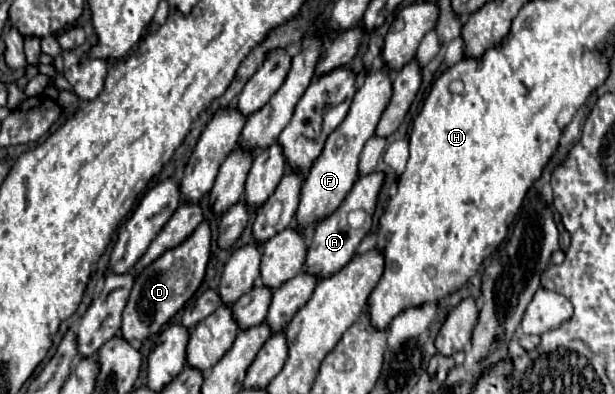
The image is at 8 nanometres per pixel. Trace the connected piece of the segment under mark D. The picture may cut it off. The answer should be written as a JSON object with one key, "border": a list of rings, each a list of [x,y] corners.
{"border":[[[202,223],[182,245],[166,251],[152,265],[148,265],[134,281],[132,295],[122,313],[122,337],[126,341],[144,341],[156,335],[164,323],[168,323],[184,303],[196,293],[204,279],[206,263],[210,257],[210,227]]]}

